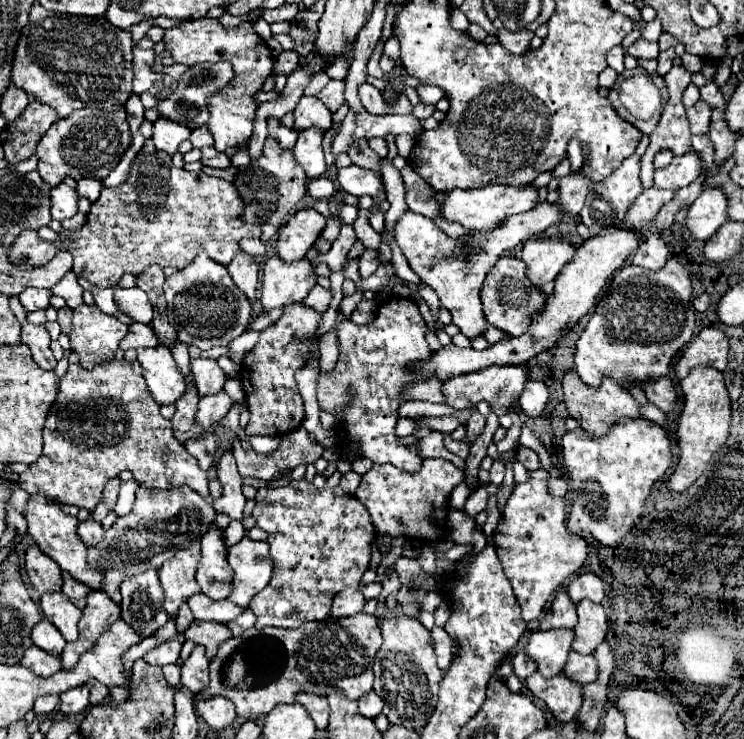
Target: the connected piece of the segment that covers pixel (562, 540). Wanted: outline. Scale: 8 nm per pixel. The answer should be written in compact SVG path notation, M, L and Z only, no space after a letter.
M528 479L516 483L502 519L494 533L496 555L504 567L504 575L514 589L514 597L522 607L522 619L532 621L540 617L548 597L558 591L564 581L578 575L588 557L588 543L566 527L568 503L564 497L552 497L546 481Z

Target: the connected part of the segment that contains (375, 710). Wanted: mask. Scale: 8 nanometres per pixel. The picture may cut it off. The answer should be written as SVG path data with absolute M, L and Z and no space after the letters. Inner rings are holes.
M370 691L370 693L366 693L366 695L362 695L362 697L358 699L358 709L360 709L360 713L362 713L364 717L374 719L376 715L382 713L382 699L380 699L374 691Z

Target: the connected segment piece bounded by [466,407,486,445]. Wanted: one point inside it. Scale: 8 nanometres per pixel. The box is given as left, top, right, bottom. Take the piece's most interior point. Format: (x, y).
(476, 425)

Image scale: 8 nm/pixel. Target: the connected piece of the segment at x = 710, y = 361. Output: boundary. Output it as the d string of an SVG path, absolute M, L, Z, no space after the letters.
M704 327L696 339L692 339L676 365L676 375L684 379L696 365L712 365L718 371L726 369L728 363L728 337L716 327Z

